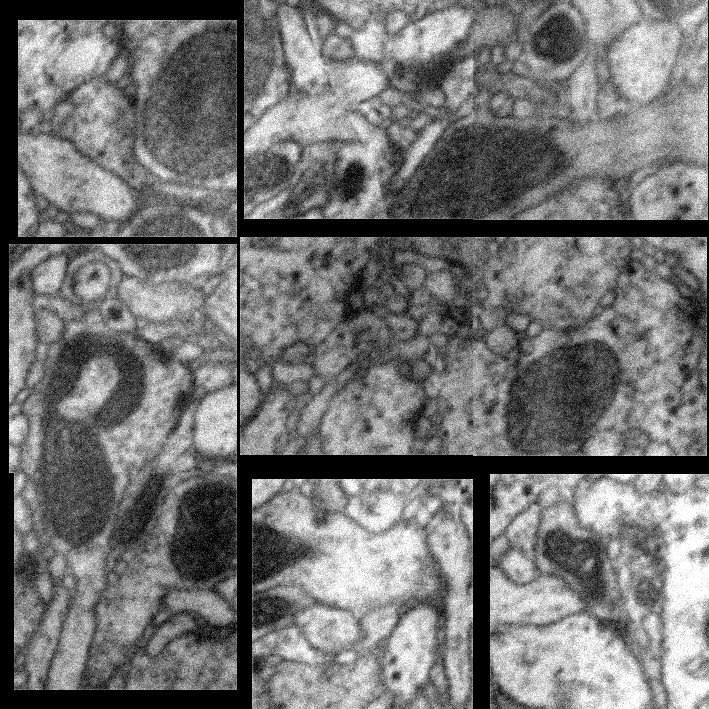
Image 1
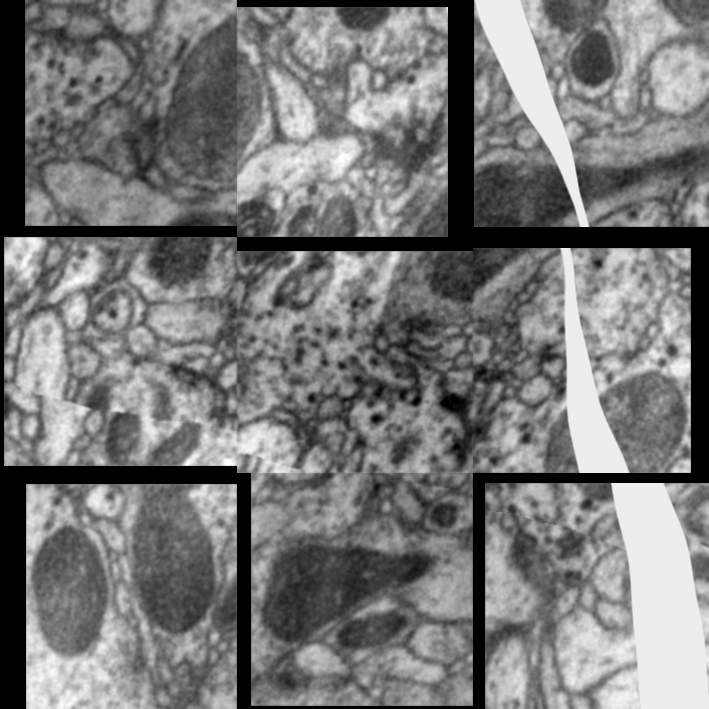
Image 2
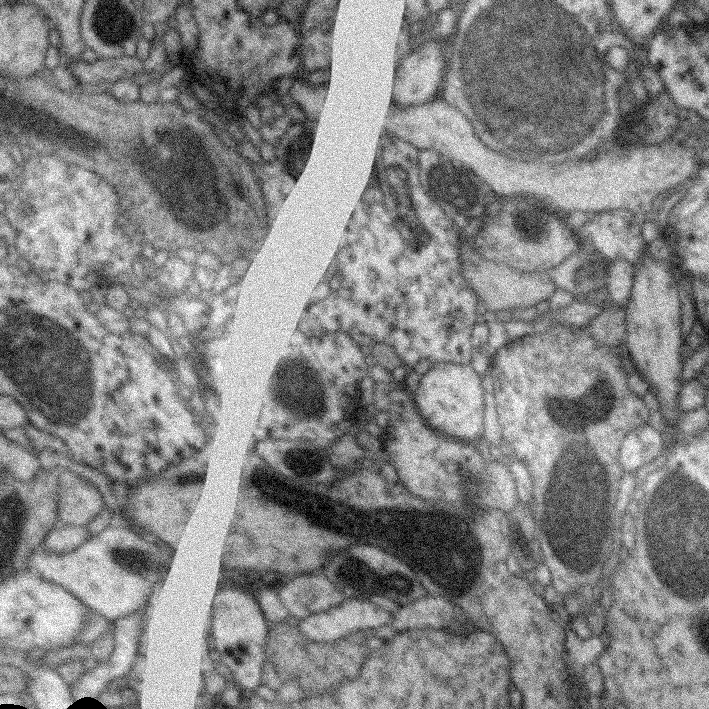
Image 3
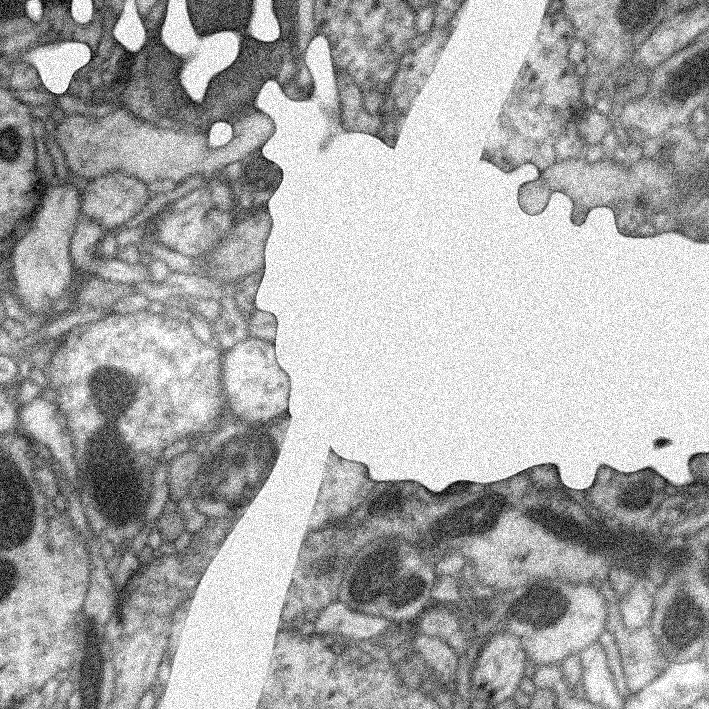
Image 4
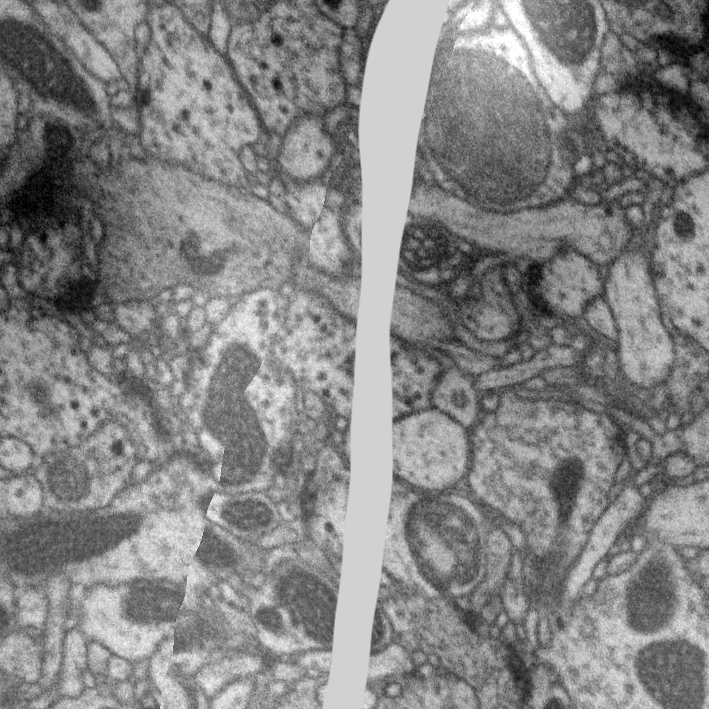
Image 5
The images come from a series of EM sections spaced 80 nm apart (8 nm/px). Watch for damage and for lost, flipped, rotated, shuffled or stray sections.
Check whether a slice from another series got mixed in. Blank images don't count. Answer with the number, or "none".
none

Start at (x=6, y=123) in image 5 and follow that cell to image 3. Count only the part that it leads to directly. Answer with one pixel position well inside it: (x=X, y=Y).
(x=13, y=37)

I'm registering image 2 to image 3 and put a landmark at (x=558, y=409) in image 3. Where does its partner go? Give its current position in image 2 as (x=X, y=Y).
(x=171, y=451)

